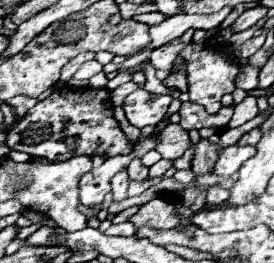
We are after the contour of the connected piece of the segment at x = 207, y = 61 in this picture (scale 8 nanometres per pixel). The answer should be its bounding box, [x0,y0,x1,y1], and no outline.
[174,44,240,114]

